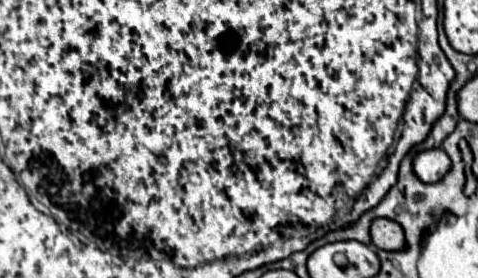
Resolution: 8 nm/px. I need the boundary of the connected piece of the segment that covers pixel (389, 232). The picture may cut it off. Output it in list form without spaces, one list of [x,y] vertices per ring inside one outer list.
[[[374,219],[370,225],[370,237],[372,243],[384,251],[398,251],[404,247],[404,229],[392,219]]]

